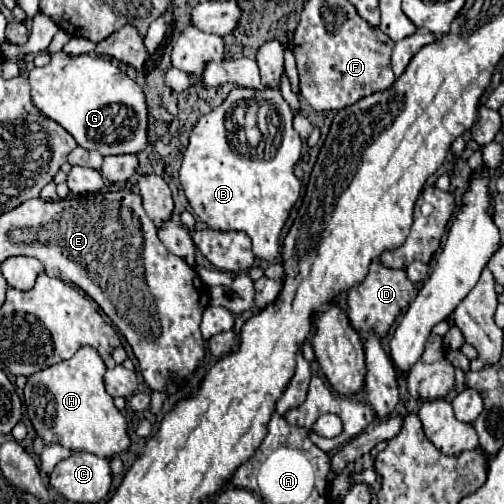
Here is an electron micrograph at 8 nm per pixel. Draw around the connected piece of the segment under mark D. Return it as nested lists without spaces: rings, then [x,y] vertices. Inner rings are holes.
[[[372,261],[364,281],[354,285],[348,291],[348,317],[350,317],[350,323],[354,325],[354,329],[360,335],[366,333],[366,329],[374,329],[378,333],[378,337],[384,337],[388,333],[388,329],[392,327],[392,323],[396,321],[396,317],[402,311],[408,309],[408,305],[414,297],[416,297],[416,287],[408,279],[404,269],[390,269],[390,267],[384,267],[378,261]]]

